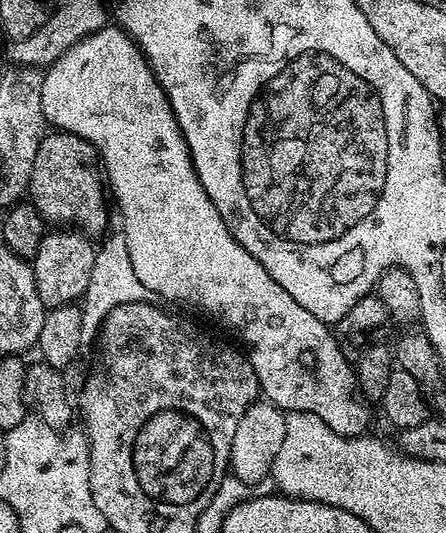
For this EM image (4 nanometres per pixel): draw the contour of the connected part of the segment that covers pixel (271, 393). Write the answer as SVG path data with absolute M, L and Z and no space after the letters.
M120 27L112 28L98 28L94 32L86 33L58 61L54 61L52 65L44 70L45 78L40 79L39 86L42 95L43 115L48 124L54 130L79 135L96 149L100 168L107 178L108 188L111 190L112 196L113 193L117 196L117 205L121 208L121 225L125 228L123 236L127 243L127 255L131 255L131 267L135 267L135 275L139 278L139 283L143 283L143 287L147 287L147 291L154 298L162 297L162 299L157 299L162 302L178 301L181 305L190 305L191 308L198 309L199 312L206 313L209 317L214 317L219 324L226 325L231 332L238 333L242 341L240 341L240 344L247 350L249 362L257 376L260 392L269 404L290 413L319 415L319 419L323 419L323 423L327 423L327 427L331 427L331 431L335 431L344 437L359 437L368 434L370 432L370 406L358 396L359 390L354 366L351 361L345 358L344 351L337 346L339 341L334 330L326 322L315 319L315 315L311 315L311 311L299 307L299 303L295 303L295 299L291 299L291 295L287 295L287 291L283 291L283 287L279 287L279 283L275 283L275 279L271 279L271 275L267 275L263 263L259 263L259 259L255 259L251 255L251 251L244 249L231 235L231 231L227 227L227 223L223 223L215 203L211 203L207 191L203 191L203 183L199 183L199 175L193 170L193 156L189 154L183 131L175 119L168 95L163 91L161 84L157 82L157 78L153 76L148 59L145 58L140 47L133 42L132 37L124 29Z

